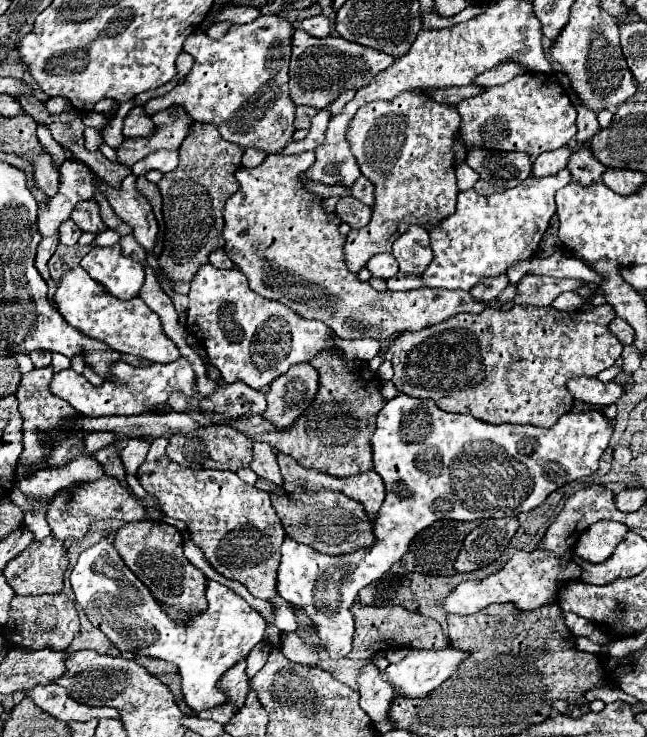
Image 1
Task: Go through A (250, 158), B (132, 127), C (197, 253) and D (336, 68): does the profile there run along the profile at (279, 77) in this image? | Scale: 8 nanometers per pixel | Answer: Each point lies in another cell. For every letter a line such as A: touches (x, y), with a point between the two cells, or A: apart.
A: touches (258, 149)
B: touches (146, 112)
C: touches (219, 132)
D: touches (289, 67)

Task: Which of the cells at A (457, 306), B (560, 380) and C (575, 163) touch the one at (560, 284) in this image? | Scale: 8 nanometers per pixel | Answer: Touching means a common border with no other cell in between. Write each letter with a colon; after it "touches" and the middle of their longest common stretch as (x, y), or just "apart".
A: apart
B: touches (530, 305)
C: apart

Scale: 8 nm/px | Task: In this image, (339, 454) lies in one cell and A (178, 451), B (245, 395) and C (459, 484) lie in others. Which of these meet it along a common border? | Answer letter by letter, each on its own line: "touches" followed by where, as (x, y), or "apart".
A: touches (236, 429)
B: touches (236, 418)
C: touches (373, 433)

